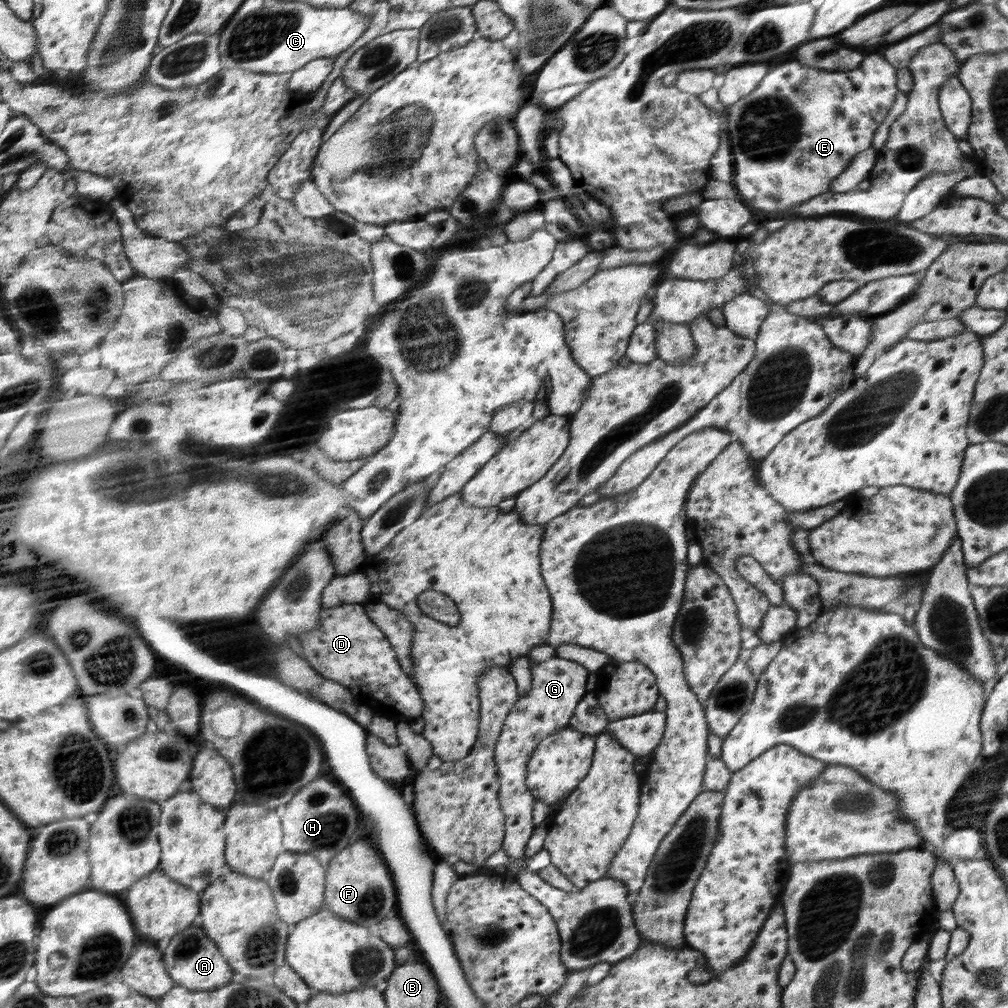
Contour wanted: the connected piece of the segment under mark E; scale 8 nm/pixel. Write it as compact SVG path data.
M876 54L864 58L860 67L848 71L828 71L826 69L816 69L792 60L784 62L780 66L770 68L769 74L764 78L755 92L745 96L736 103L731 103L726 108L728 111L727 134L733 155L733 177L732 185L737 191L739 199L749 208L756 208L760 212L782 212L796 206L800 206L806 200L814 199L816 196L824 195L831 190L831 184L836 178L843 174L850 166L855 157L872 147L872 136L876 128L882 124L886 118L886 113L890 111L896 96L896 67L882 56Z

